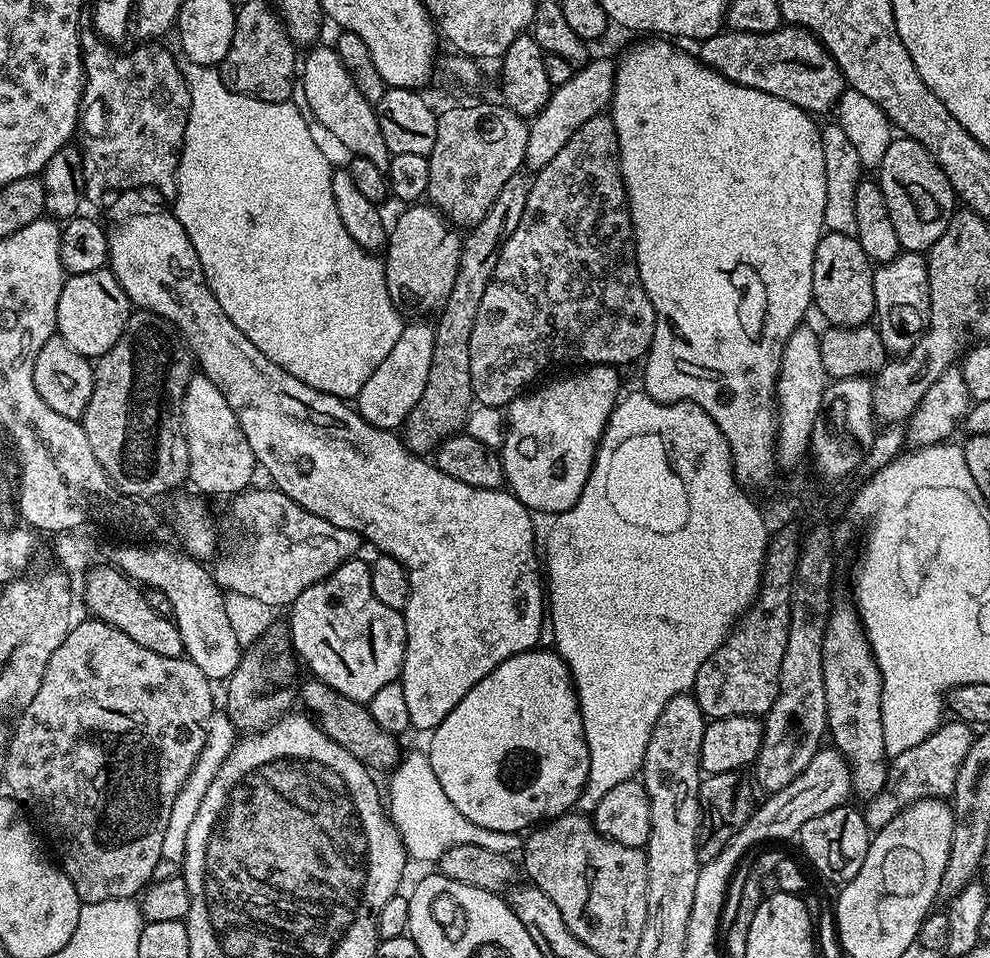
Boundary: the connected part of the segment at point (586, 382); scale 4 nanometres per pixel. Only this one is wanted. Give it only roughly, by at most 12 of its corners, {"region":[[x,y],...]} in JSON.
{"region":[[594,364],[506,408],[504,478],[536,514],[578,502],[620,376]]}

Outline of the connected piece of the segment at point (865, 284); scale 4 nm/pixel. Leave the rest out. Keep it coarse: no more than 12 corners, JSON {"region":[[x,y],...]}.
{"region":[[855,236],[814,250],[815,311],[837,328],[873,319],[873,265]]}

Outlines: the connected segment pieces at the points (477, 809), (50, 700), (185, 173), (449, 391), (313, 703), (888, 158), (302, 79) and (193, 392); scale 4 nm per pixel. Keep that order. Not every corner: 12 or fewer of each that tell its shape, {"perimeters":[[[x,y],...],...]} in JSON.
{"perimeters":[[[564,657],[494,666],[430,733],[486,830],[576,808],[590,754]],[[73,623],[3,753],[81,902],[133,899],[208,678]],[[181,59],[176,208],[226,318],[355,398],[404,329],[295,103]],[[512,176],[463,237],[430,378],[402,425],[435,453],[474,404],[468,339],[532,180]],[[315,678],[299,685],[303,711],[370,770],[402,750],[365,705]],[[893,138],[878,183],[905,252],[946,234],[958,197],[927,148]],[[335,47],[298,68],[311,119],[352,156],[387,169],[374,105]],[[202,374],[180,419],[188,480],[231,498],[258,465],[222,390]]]}

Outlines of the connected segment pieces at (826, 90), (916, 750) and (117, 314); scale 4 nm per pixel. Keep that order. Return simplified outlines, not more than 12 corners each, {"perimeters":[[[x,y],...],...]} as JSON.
{"perimeters":[[[721,30],[698,59],[809,114],[846,89],[812,33]],[[959,718],[891,757],[863,805],[873,833],[953,795],[974,728]],[[110,270],[68,276],[56,332],[98,358],[118,342],[130,301]]]}

